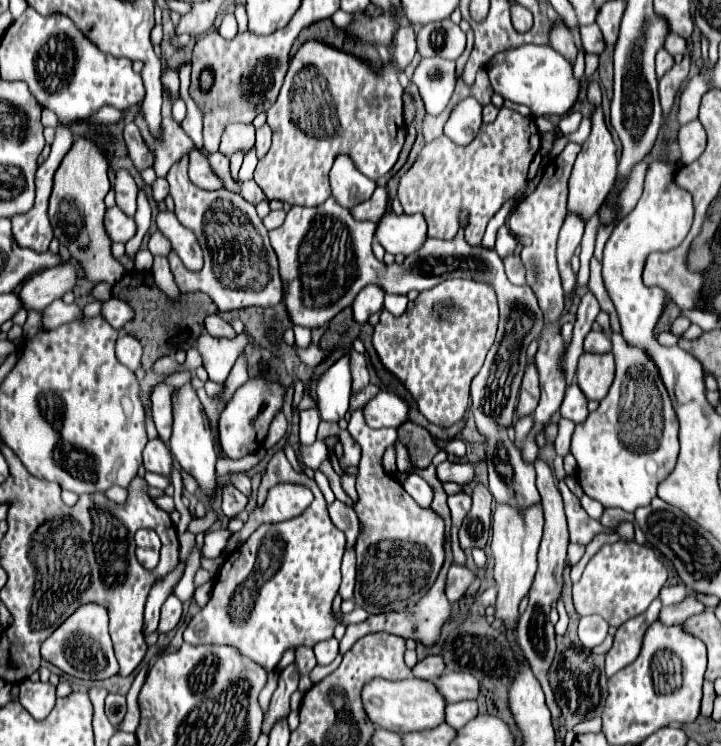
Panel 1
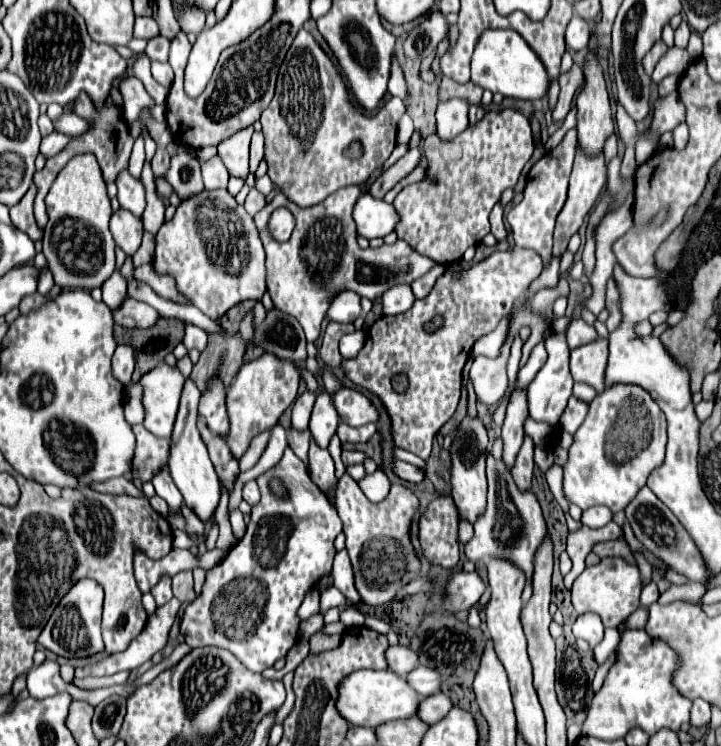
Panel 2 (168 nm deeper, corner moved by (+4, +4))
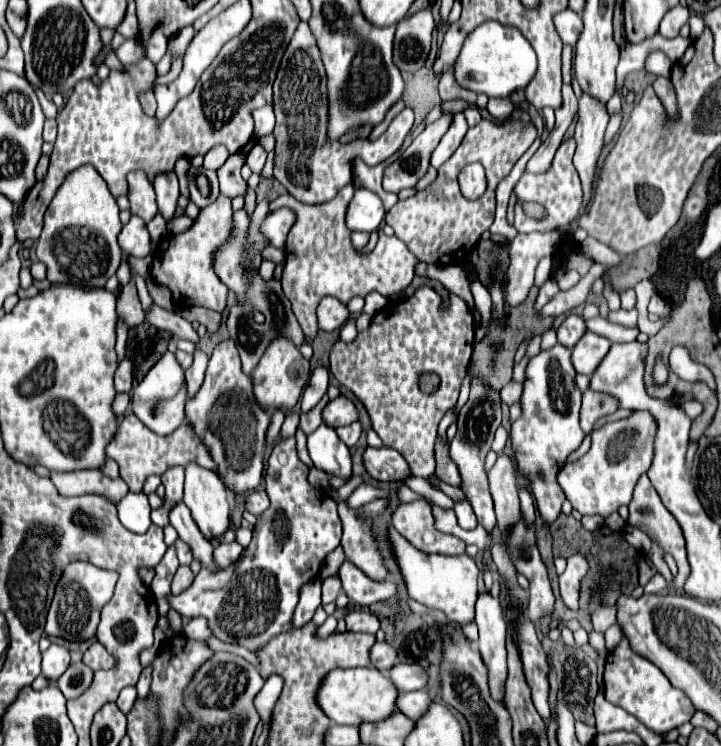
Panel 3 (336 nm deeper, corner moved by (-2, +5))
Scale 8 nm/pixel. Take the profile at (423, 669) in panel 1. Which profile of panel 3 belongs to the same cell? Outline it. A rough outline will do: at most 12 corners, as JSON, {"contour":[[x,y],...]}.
{"contour":[[375,643],[369,653],[371,667],[387,671],[397,651],[389,643]]}

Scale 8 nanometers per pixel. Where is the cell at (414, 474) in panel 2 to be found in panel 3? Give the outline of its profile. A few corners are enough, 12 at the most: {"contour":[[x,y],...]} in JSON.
{"contour":[[395,449],[363,453],[365,471],[377,481],[403,481],[405,459]]}

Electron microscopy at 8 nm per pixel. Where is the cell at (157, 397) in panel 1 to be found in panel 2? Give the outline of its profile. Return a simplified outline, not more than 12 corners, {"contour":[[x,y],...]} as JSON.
{"contour":[[161,364],[141,378],[143,426],[171,438],[181,390],[177,368]]}

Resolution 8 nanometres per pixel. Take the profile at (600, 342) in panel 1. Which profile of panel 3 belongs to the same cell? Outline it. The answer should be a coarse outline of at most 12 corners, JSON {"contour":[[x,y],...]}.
{"contour":[[571,315],[557,327],[557,341],[571,347],[585,327],[581,315]]}

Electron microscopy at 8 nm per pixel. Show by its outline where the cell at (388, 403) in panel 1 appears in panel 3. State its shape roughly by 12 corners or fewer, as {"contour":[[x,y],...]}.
{"contour":[[345,395],[323,409],[325,425],[337,429],[357,421],[357,409]]}

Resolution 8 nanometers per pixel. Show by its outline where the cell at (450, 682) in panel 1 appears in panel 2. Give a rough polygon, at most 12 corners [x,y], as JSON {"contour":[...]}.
{"contour":[[419,666],[407,682],[419,696],[441,692],[441,676],[435,668]]}

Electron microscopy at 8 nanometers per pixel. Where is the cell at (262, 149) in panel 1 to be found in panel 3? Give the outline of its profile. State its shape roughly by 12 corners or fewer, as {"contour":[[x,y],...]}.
{"contour":[[253,145],[245,163],[253,173],[261,175],[265,149]]}

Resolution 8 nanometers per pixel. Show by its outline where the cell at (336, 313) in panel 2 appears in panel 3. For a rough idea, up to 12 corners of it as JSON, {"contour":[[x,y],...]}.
{"contour":[[321,299],[317,323],[321,331],[335,331],[349,319],[345,303]]}

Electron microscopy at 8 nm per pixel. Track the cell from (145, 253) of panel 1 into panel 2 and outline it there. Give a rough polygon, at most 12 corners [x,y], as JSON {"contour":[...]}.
{"contour":[[119,208],[111,216],[115,244],[133,256],[141,244],[141,218]]}

